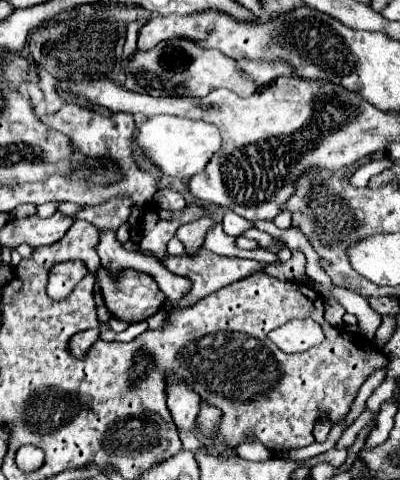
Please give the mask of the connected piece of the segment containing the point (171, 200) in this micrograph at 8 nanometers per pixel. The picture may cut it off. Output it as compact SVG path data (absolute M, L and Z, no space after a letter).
M160 189L156 195L154 195L154 203L160 207L160 209L166 209L166 211L180 211L186 207L184 203L184 197L180 193L176 193L174 189Z

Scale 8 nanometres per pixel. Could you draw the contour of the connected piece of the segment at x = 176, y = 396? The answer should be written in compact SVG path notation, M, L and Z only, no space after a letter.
M172 383L168 385L168 409L172 413L172 419L180 431L192 431L198 433L198 413L200 413L200 397L194 391L188 391L184 383Z

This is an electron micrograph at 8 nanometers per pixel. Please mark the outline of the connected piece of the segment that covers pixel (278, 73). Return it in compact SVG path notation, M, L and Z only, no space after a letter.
M244 59L244 61L238 61L242 71L252 75L252 79L256 81L258 87L270 83L272 79L276 77L290 77L292 75L292 67L288 67L288 63L284 61L276 61L276 63L264 63L264 61L250 61L250 59Z

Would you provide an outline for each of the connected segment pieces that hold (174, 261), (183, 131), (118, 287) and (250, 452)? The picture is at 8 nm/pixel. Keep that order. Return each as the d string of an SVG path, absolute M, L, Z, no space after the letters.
M198 249L196 255L190 255L190 253L182 253L182 255L166 255L164 259L160 259L160 263L176 273L176 275L182 275L182 277L188 277L192 279L194 283L194 289L190 291L188 297L184 297L182 301L170 305L170 307L164 307L166 311L172 311L176 307L186 307L186 305L192 305L196 303L198 299L202 299L204 295L210 295L212 291L218 291L222 285L228 285L228 283L234 283L234 281L240 281L240 279L246 279L254 273L258 273L262 267L266 267L266 263L260 263L260 261L248 261L248 259L238 259L238 257L220 257L220 255L214 255L206 249Z
M156 115L156 117L142 121L140 133L138 133L138 145L154 161L154 165L160 167L162 173L188 179L196 173L204 171L204 167L210 163L212 155L220 151L222 133L212 123L174 117L174 115Z
M98 269L96 279L108 311L126 323L144 321L164 305L162 291L146 273L124 269L112 277L108 271Z
M248 441L248 443L242 443L236 447L238 455L242 459L248 459L248 461L266 461L272 453L258 441Z

